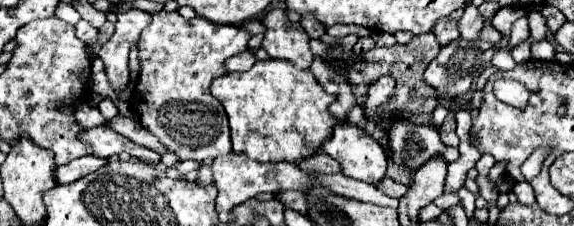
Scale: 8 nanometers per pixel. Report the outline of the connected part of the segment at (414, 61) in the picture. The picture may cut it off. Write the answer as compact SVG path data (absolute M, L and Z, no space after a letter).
M434 32L422 34L422 36L414 36L408 44L394 44L390 48L372 48L368 52L362 54L362 58L354 64L354 68L350 70L348 78L350 84L362 86L362 92L354 92L358 100L362 100L362 96L366 94L366 86L382 76L382 74L392 74L396 78L396 94L392 98L392 110L406 110L410 114L432 114L434 108L438 106L438 96L434 94L432 86L426 86L426 82L422 82L422 74L426 70L426 66L438 56L442 46L438 46L438 40L434 38Z

